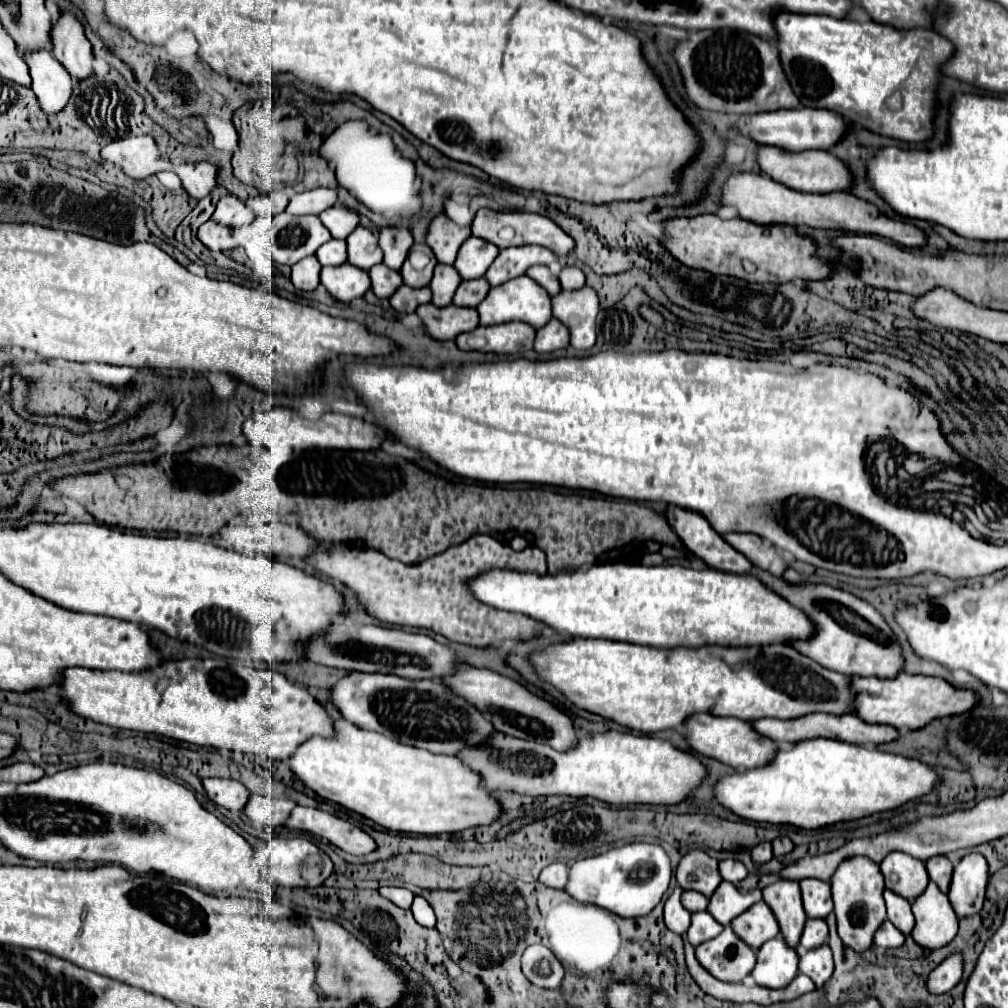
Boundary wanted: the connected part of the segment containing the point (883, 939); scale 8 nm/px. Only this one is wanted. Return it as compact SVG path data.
M882 922L882 926L874 934L874 944L880 948L898 948L904 944L904 934L890 922Z

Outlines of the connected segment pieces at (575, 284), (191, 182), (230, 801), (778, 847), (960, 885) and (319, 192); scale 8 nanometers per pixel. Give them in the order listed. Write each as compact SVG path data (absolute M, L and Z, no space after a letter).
M564 268L560 272L560 284L564 290L580 290L586 284L584 272L580 268Z
M198 162L198 164L184 164L184 166L174 166L168 164L166 170L176 170L180 178L186 174L186 192L192 198L204 198L214 186L216 186L216 166L210 162Z
M202 778L202 784L210 800L228 810L242 812L242 806L246 804L246 798L250 796L244 784L230 778Z
M778 836L778 838L772 842L772 846L774 846L774 856L788 854L788 852L792 852L792 848L794 848L794 844L792 844L792 840L790 840L788 836Z
M978 852L964 856L954 866L948 898L958 916L970 916L982 908L988 876L988 862Z
M316 188L316 190L308 190L308 192L294 194L290 198L290 204L286 206L284 212L292 214L292 216L300 216L300 214L320 214L322 210L330 208L334 202L336 202L334 190Z

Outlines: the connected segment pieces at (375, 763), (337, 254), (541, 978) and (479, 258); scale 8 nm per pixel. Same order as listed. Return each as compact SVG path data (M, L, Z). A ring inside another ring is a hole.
M338 718L334 722L334 734L330 738L310 736L296 748L296 752L290 758L282 762L292 770L292 774L298 780L302 780L310 790L314 790L324 800L336 802L394 832L428 836L442 832L462 832L464 828L490 824L500 812L498 802L480 786L480 776L462 762L458 762L458 758L432 754L416 746L394 742L384 734L362 730L356 724L348 722L346 718Z
M330 240L322 244L316 252L322 266L340 266L346 262L346 240Z
M542 944L528 946L522 956L524 976L542 990L560 990L564 980L564 968L558 958Z
M470 236L464 240L464 244L458 250L458 258L454 262L454 268L458 270L458 274L464 280L474 280L474 278L482 278L484 272L488 270L488 266L494 262L494 258L498 256L498 248L482 238Z

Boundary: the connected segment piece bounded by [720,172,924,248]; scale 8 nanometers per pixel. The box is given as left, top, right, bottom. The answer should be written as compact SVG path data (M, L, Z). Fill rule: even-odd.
M732 172L722 184L720 192L722 192L720 206L734 206L738 210L738 216L752 222L762 222L762 224L778 222L778 224L790 224L790 226L808 224L812 228L836 228L836 230L846 230L854 234L876 234L908 248L924 244L922 230L906 222L890 220L882 216L876 206L864 200L858 200L846 192L804 194L788 186L782 186L780 182L774 182L766 174L756 174L756 172Z

